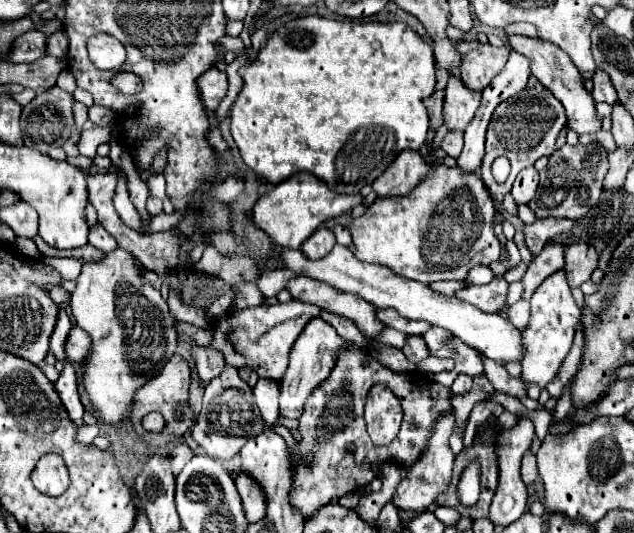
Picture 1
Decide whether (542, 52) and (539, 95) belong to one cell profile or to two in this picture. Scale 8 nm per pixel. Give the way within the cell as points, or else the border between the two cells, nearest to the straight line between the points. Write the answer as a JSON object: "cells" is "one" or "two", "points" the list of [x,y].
{"cells":"two","points":[[532,76],[535,76],[536,80],[545,85],[563,104],[564,112],[567,116],[566,128]]}

